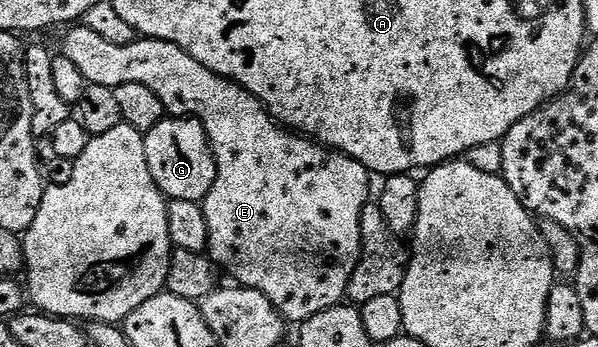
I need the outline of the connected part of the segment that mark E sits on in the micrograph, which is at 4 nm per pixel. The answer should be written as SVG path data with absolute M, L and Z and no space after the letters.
M83 26L70 27L66 32L69 33L61 40L60 55L71 58L88 83L111 89L123 86L123 82L151 86L170 117L201 121L217 163L217 180L203 201L209 235L207 255L220 271L222 268L230 272L242 288L259 290L294 326L346 299L349 279L361 252L359 218L363 206L371 200L371 173L363 165L282 126L247 89L207 70L203 62L195 62L171 42L134 38L129 44L112 44Z

